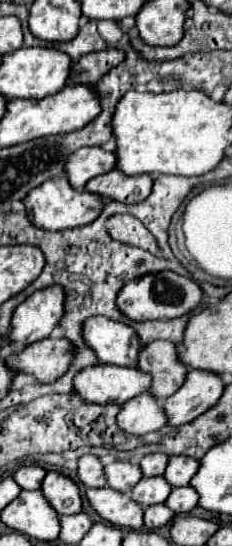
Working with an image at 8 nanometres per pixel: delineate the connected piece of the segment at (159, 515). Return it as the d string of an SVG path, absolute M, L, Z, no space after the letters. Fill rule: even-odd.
M164 504L148 506L148 508L144 510L144 526L146 526L148 530L154 530L154 528L160 528L160 526L168 524L172 518L174 518L172 510L168 510L168 506L164 506Z

